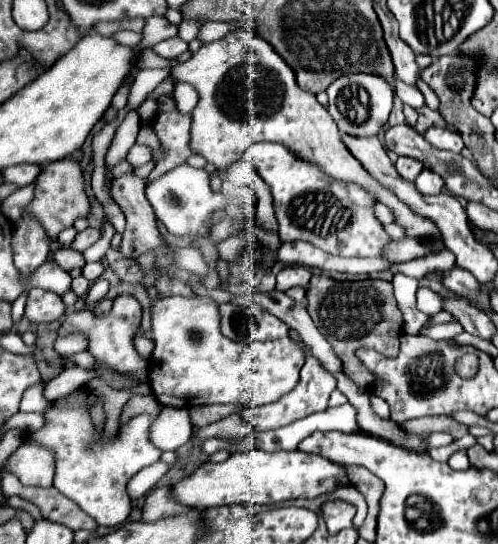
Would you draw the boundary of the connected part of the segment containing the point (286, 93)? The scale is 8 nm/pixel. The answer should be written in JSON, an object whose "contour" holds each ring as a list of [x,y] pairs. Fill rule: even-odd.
{"contour":[[[237,28],[221,40],[203,44],[187,62],[171,68],[171,78],[175,82],[191,84],[199,94],[199,102],[191,116],[195,120],[191,124],[191,148],[207,162],[217,166],[217,148],[219,154],[223,154],[221,166],[241,158],[233,156],[233,160],[229,160],[229,154],[237,152],[237,146],[233,146],[235,124],[235,138],[237,134],[243,138],[243,150],[255,142],[283,144],[297,158],[319,166],[329,178],[353,182],[373,194],[377,202],[383,202],[393,212],[395,224],[405,228],[407,238],[417,238],[423,242],[433,242],[433,238],[439,242],[443,240],[433,220],[413,212],[405,202],[397,198],[393,190],[379,184],[365,170],[365,166],[343,144],[341,132],[329,116],[327,108],[323,108],[311,92],[305,92],[297,86],[293,70],[283,62],[273,46],[269,46],[253,30]]]}

